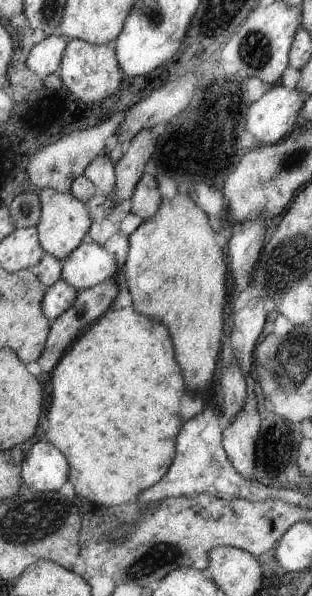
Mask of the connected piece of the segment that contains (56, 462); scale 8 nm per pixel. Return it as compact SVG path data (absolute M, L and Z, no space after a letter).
M49 441L37 442L24 453L22 482L36 492L58 492L70 475L68 460Z

